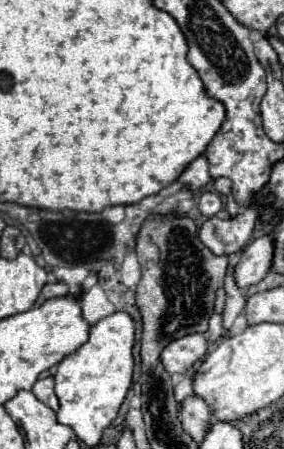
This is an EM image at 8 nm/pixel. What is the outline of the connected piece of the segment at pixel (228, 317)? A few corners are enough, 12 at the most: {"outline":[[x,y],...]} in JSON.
{"outline":[[231,269],[225,277],[227,303],[223,309],[223,339],[243,311],[245,289],[237,287]]}

